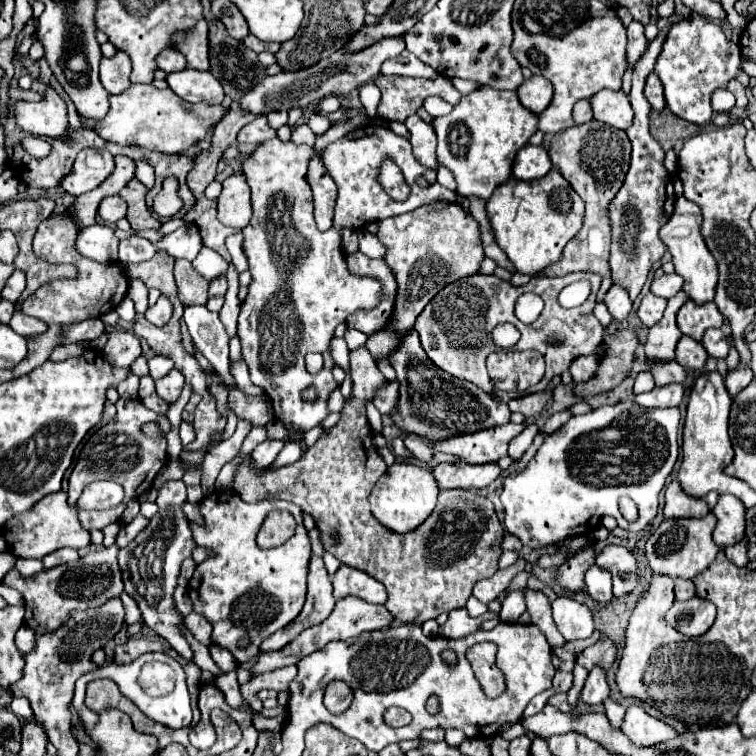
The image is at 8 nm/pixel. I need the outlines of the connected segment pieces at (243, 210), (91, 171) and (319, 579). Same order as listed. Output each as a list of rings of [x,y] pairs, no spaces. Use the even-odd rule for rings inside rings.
[[[233,174],[224,181],[224,193],[218,197],[218,219],[230,227],[246,227],[252,217],[250,187],[242,174]]]
[[[94,151],[76,155],[70,175],[62,181],[62,189],[74,197],[98,187],[114,171],[114,157],[108,151]]]
[[[314,555],[310,559],[308,595],[306,595],[302,613],[292,623],[288,623],[284,629],[280,629],[274,635],[270,635],[268,639],[264,639],[260,645],[260,653],[280,651],[290,641],[294,641],[304,629],[322,623],[334,609],[334,603],[336,603],[336,599],[332,595],[332,583],[330,583],[328,571],[324,567],[324,561],[322,561],[322,557]]]

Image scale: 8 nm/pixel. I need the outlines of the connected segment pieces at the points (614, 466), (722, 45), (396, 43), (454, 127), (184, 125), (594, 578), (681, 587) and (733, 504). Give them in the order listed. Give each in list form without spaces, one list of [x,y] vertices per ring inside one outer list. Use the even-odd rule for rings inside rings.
[[[620,401],[618,405],[604,405],[586,415],[574,415],[564,427],[550,433],[538,453],[528,461],[520,473],[510,473],[504,479],[504,491],[500,495],[506,509],[504,527],[508,533],[518,537],[522,545],[528,547],[550,547],[558,541],[570,539],[570,535],[592,535],[604,515],[612,515],[618,525],[630,533],[640,533],[648,529],[658,511],[658,493],[662,491],[666,477],[674,469],[678,457],[678,423],[680,409],[644,409],[632,401]],[[618,421],[618,451],[606,451],[612,447],[608,427],[614,427]],[[628,495],[636,501],[640,517],[636,523],[624,521],[618,511],[618,499]]]
[[[694,17],[690,21],[676,23],[666,37],[662,47],[662,55],[654,67],[654,73],[660,77],[664,85],[666,107],[680,119],[696,125],[704,125],[712,119],[714,109],[710,105],[710,97],[716,89],[726,89],[728,81],[738,77],[742,69],[740,47],[724,35],[722,27],[704,17]]]
[[[386,37],[380,39],[378,43],[358,51],[358,53],[348,53],[348,51],[336,51],[334,55],[318,61],[312,67],[298,69],[298,71],[284,71],[278,75],[266,77],[258,87],[254,87],[250,93],[246,93],[238,103],[244,113],[254,113],[254,115],[268,115],[272,111],[290,111],[294,107],[300,107],[302,111],[314,103],[318,103],[326,95],[348,95],[350,91],[362,87],[368,81],[374,81],[380,75],[380,65],[386,59],[394,59],[404,51],[404,43],[400,37]]]
[[[482,87],[464,95],[448,115],[436,117],[432,127],[438,137],[436,157],[454,173],[458,183],[456,193],[488,201],[492,191],[512,177],[512,163],[518,149],[528,145],[528,139],[538,131],[538,115],[518,101],[516,91]]]
[[[130,85],[120,95],[110,95],[110,111],[102,123],[84,123],[94,129],[106,141],[118,145],[136,145],[160,153],[184,153],[196,141],[202,141],[210,127],[222,121],[228,113],[224,105],[206,107],[204,103],[188,103],[180,99],[172,89],[156,89],[154,85]]]
[[[596,565],[590,567],[590,571],[586,573],[586,589],[588,589],[588,595],[598,603],[610,603],[614,599],[612,579],[608,571],[602,571]]]
[[[676,579],[676,599],[686,601],[686,599],[692,599],[694,595],[696,595],[696,589],[694,589],[694,583],[692,581]]]
[[[720,495],[714,507],[718,525],[714,529],[714,543],[718,547],[736,545],[744,537],[744,513],[746,509],[732,495]]]

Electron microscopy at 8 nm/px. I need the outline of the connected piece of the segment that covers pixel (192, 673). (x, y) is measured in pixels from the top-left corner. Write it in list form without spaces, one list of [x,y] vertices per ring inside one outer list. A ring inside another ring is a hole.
[[[178,654],[175,658],[180,661],[187,675],[186,683],[191,696],[191,707],[193,712],[193,720],[190,726],[192,727],[192,725],[195,725],[198,723],[198,721],[200,721],[200,710],[198,708],[197,698],[199,694],[200,677],[202,671],[196,664],[193,662],[185,661]]]

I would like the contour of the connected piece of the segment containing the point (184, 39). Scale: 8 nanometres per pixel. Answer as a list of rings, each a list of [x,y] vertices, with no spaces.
[[[206,19],[198,21],[194,31],[186,31],[186,35],[174,35],[176,49],[184,53],[188,67],[198,71],[208,71],[208,23]]]

